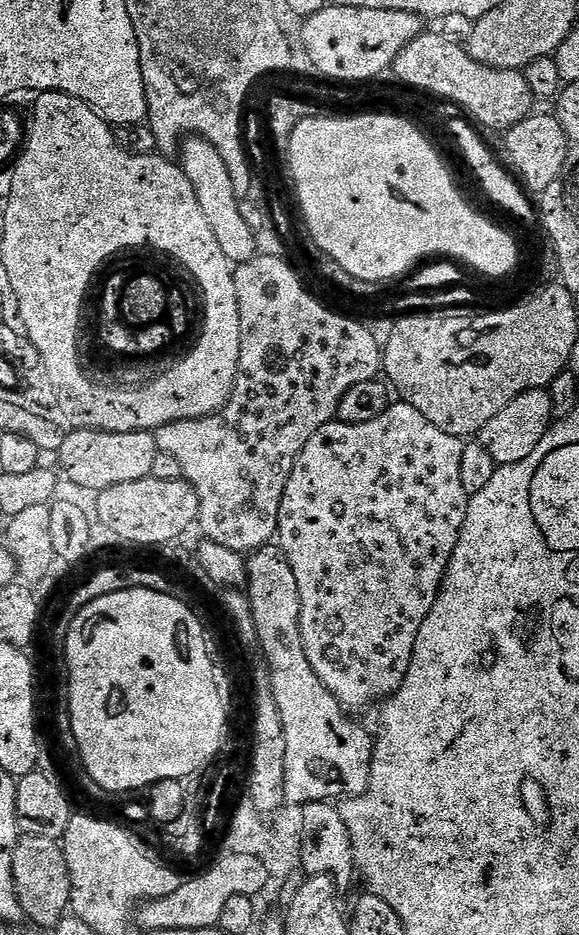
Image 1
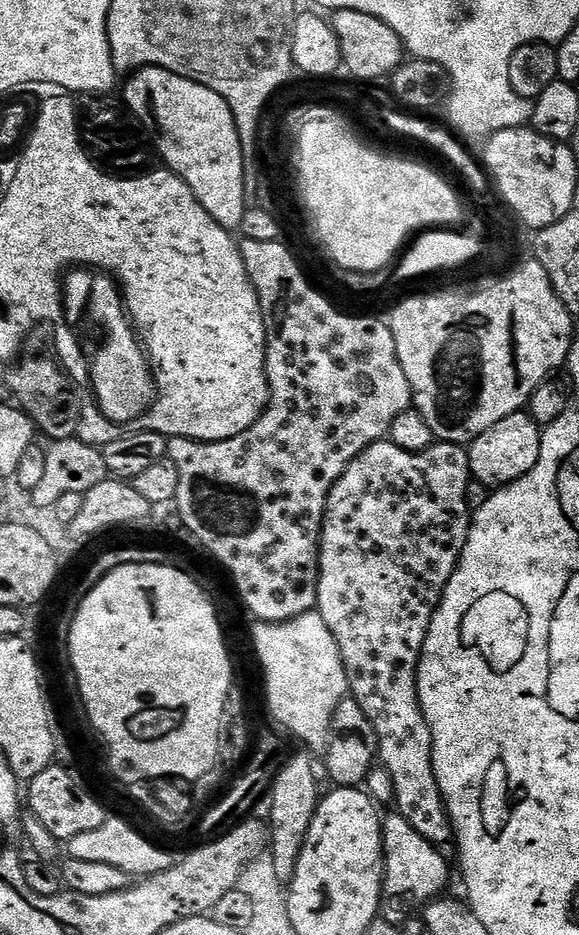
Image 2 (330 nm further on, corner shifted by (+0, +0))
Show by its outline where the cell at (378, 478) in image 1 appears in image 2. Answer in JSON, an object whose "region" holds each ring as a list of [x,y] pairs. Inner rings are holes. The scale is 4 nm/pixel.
{"region":[[[385,438],[376,444],[371,444],[334,482],[334,486],[328,495],[326,510],[324,511],[324,521],[320,523],[320,553],[316,559],[316,611],[326,624],[326,630],[334,638],[334,642],[340,651],[340,660],[344,664],[344,673],[348,679],[348,692],[351,699],[362,706],[362,714],[372,727],[372,733],[376,736],[376,755],[378,764],[386,774],[390,776],[393,783],[393,798],[395,811],[422,838],[426,838],[434,845],[444,846],[444,843],[453,839],[452,823],[448,817],[448,809],[444,806],[444,799],[438,790],[438,780],[434,774],[434,762],[432,761],[432,735],[430,726],[426,722],[424,712],[420,708],[420,695],[416,685],[416,671],[420,665],[420,655],[424,649],[424,644],[430,638],[430,622],[438,610],[438,606],[444,597],[446,586],[454,574],[454,570],[460,565],[460,555],[468,541],[468,526],[470,523],[470,513],[466,504],[466,488],[470,479],[468,471],[468,453],[459,444],[445,444],[443,442],[433,443],[431,448],[425,452],[407,452],[398,446],[394,446],[391,440]]]}

